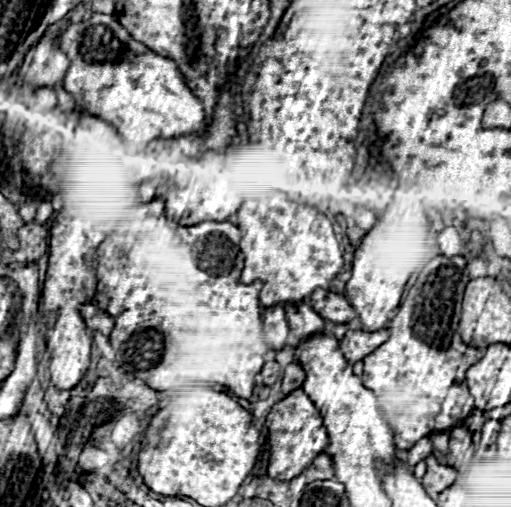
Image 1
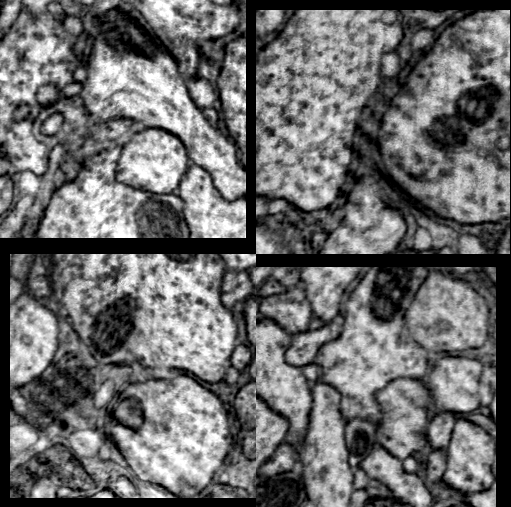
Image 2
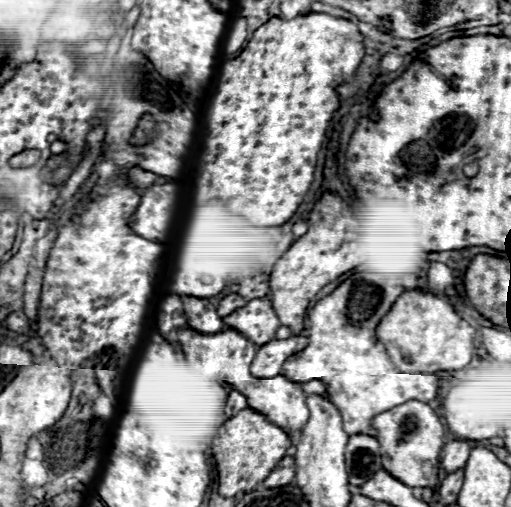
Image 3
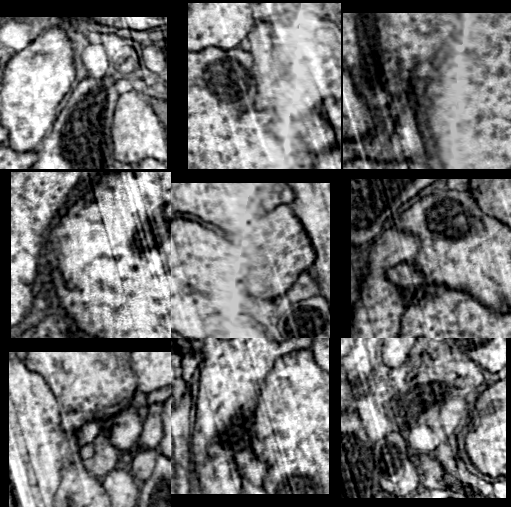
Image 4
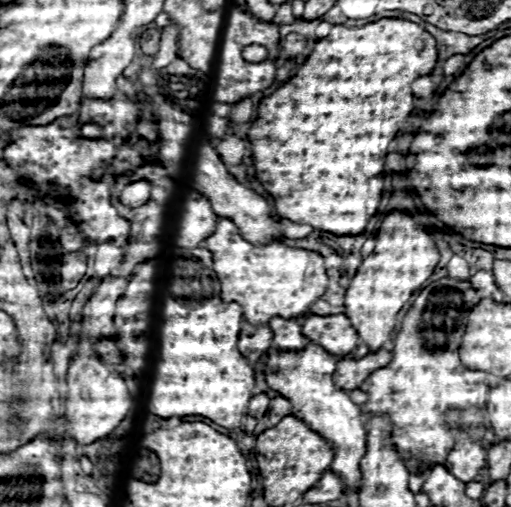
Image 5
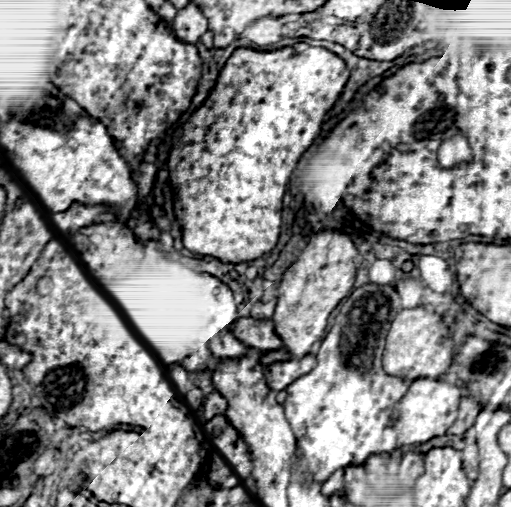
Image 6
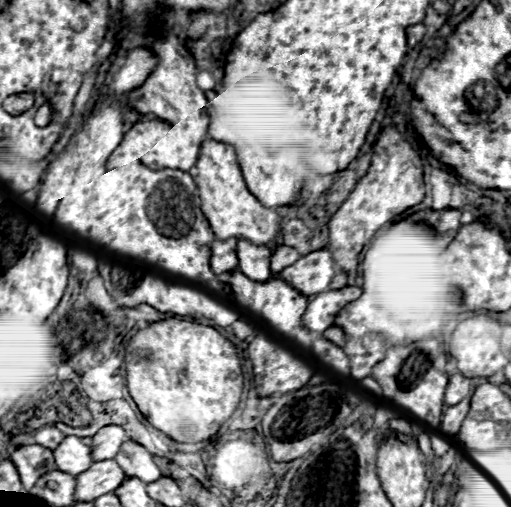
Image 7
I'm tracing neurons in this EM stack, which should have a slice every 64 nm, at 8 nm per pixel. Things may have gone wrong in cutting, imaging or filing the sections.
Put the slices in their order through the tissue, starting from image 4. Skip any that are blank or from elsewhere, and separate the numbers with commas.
4, 1, 6, 5, 2, 3, 7

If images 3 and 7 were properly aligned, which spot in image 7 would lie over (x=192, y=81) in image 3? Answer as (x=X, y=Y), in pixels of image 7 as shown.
(x=192, y=18)

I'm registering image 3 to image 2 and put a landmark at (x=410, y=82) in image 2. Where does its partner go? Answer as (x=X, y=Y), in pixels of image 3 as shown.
(x=375, y=105)

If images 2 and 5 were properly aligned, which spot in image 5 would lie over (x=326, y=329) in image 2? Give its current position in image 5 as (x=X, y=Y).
(x=376, y=353)

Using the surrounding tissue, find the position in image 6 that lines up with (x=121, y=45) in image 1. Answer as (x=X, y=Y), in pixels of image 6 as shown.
(x=49, y=106)

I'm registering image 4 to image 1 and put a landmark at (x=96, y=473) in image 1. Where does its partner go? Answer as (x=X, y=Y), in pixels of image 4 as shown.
(x=426, y=457)

